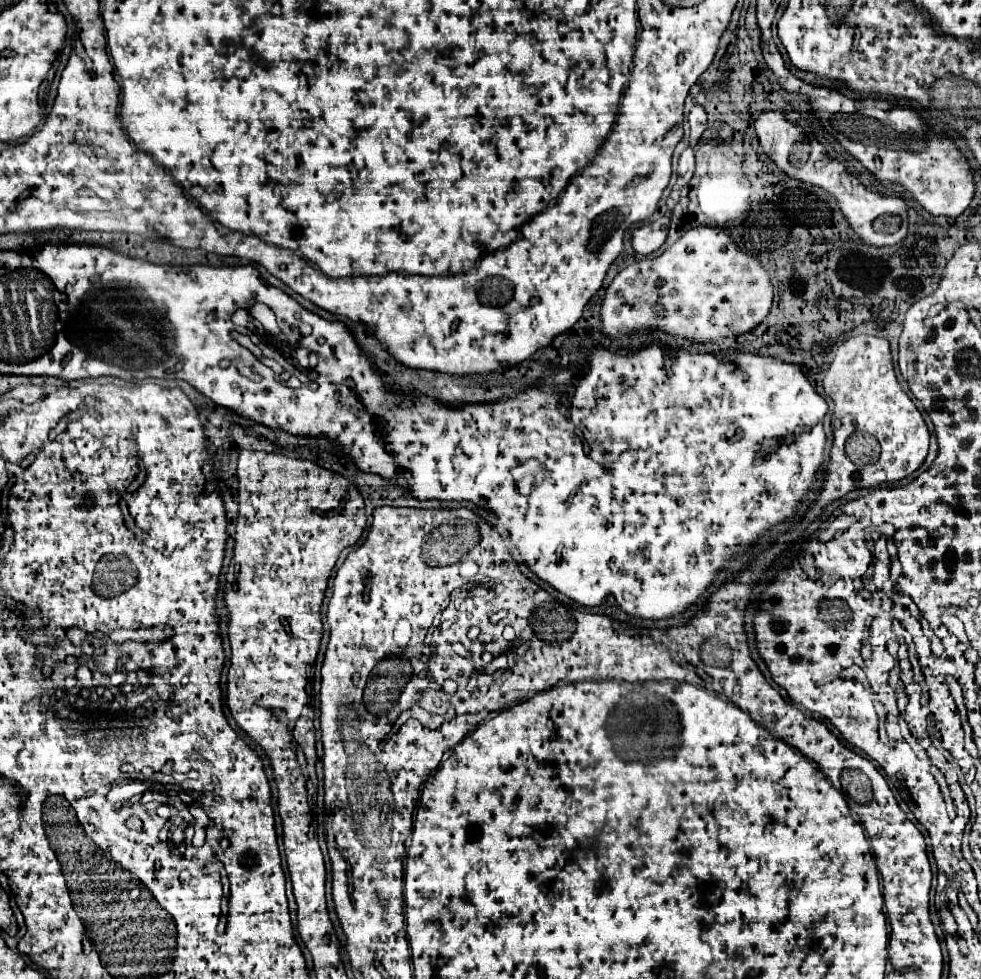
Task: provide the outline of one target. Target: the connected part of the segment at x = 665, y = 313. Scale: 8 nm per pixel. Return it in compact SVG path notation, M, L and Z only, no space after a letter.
M695 225L669 249L655 259L643 259L625 267L609 285L601 321L603 333L611 339L629 339L643 325L655 327L659 333L673 337L687 337L693 341L717 341L723 337L739 337L757 327L769 313L773 299L773 285L767 269L751 255L745 255L725 233L723 227Z

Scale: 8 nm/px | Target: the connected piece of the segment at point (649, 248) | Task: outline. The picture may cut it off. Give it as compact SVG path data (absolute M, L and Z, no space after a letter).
M661 217L655 223L647 223L643 227L639 227L639 231L633 231L633 249L635 253L641 255L649 255L653 251L657 251L665 237L667 237L667 229L669 229L669 217Z

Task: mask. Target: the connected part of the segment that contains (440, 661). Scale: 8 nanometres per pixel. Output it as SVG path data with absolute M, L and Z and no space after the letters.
M438 646L437 657L432 660L432 667L430 668L431 675L438 678L438 674L456 674L459 678L467 678L466 676L472 674L472 667L468 668L466 665L472 665L467 658L456 654L451 646Z

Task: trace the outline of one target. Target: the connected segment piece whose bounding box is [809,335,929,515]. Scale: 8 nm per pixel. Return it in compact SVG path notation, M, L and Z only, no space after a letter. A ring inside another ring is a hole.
M873 335L847 339L837 349L823 387L835 403L831 419L835 443L829 453L823 491L811 505L809 515L819 515L825 505L849 491L905 479L921 467L929 451L929 429L915 403L897 383L887 339ZM853 433L857 433L857 439L851 447L853 453L849 453L845 443Z

